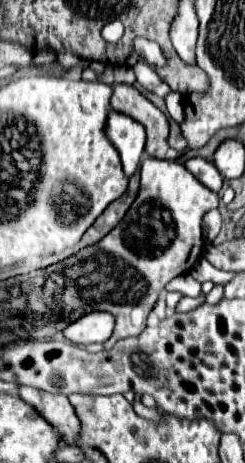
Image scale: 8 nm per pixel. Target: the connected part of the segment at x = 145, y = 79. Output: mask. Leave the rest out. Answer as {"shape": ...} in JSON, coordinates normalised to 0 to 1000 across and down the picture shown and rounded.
{"shape":[[[563,134],[543,143],[563,179],[580,179],[604,197],[620,197],[645,210],[669,210],[702,192],[669,179],[641,162],[633,149],[588,134]]]}

